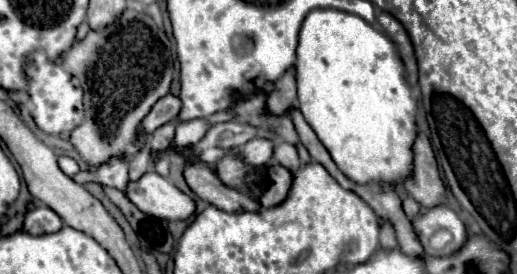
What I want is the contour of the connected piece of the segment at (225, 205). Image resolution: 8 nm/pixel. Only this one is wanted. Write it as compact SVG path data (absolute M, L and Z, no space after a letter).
M204 162L188 164L184 168L184 178L200 200L224 212L258 212L260 210L260 204L256 204L252 196L224 186L220 178L214 174L214 170Z

